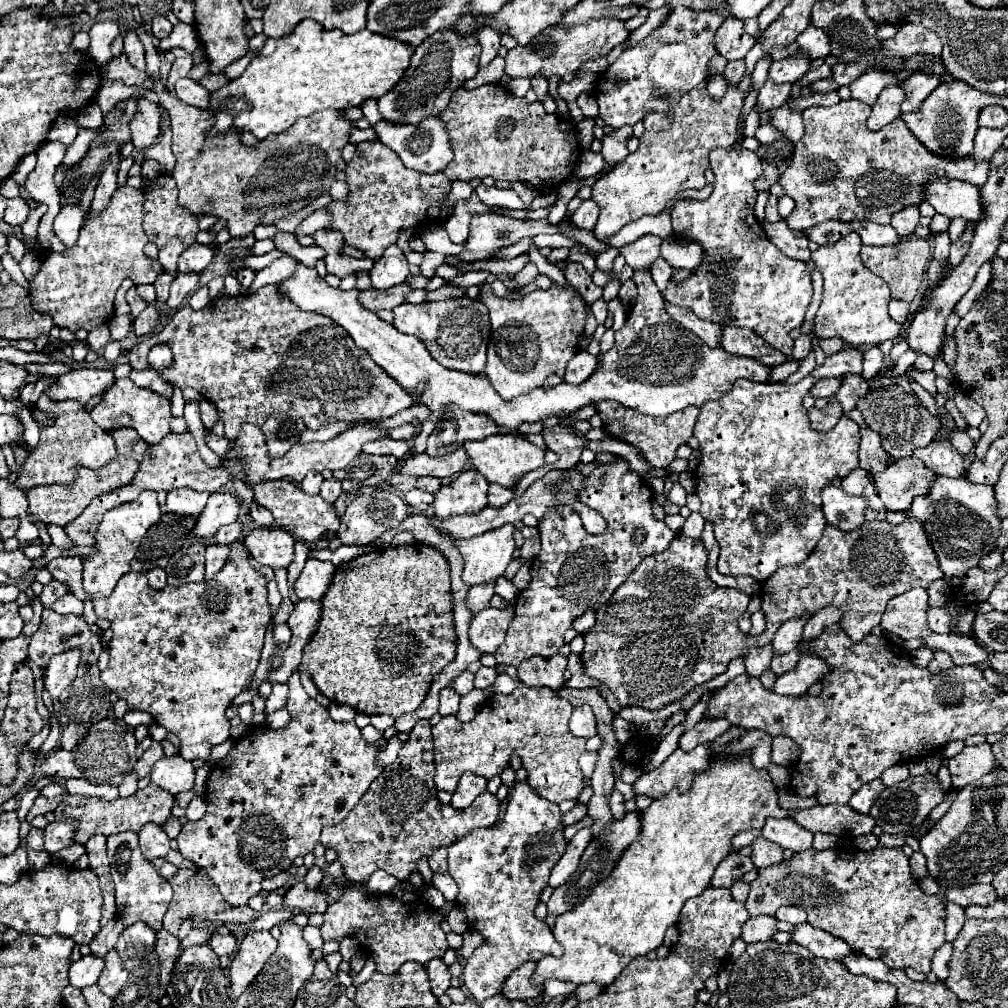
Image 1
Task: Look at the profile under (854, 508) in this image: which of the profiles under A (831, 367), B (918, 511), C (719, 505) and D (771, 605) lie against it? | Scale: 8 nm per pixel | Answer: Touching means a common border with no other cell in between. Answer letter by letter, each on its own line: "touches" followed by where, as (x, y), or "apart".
A: apart
B: apart
C: touches (821, 503)
D: touches (845, 529)

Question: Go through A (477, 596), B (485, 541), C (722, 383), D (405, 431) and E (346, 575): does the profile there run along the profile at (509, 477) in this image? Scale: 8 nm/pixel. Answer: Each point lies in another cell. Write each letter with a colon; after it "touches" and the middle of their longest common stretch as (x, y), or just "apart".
A: apart
B: apart
C: touches (508, 430)
D: apart
E: apart

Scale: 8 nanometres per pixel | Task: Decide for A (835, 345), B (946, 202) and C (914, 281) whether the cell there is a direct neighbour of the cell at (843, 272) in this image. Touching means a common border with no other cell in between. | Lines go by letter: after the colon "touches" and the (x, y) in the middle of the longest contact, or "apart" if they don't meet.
A: touches (835, 336)
B: apart
C: touches (873, 272)

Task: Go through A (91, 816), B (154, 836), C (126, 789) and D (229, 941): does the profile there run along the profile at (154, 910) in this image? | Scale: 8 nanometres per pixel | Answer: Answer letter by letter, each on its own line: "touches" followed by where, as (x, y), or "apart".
A: touches (122, 832)
B: touches (141, 851)
C: apart
D: apart

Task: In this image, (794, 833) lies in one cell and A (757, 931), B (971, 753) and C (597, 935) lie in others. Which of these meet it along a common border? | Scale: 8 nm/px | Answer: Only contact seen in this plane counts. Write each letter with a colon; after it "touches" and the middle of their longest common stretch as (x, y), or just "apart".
A: apart
B: apart
C: touches (773, 817)

